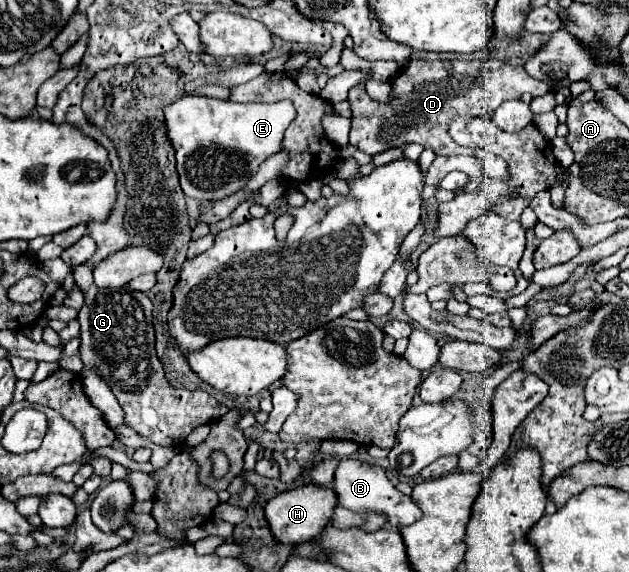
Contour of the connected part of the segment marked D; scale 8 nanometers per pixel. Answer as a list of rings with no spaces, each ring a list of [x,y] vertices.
[[[489,59],[489,61],[413,61],[403,67],[403,73],[393,81],[393,101],[389,105],[373,101],[367,93],[365,87],[353,87],[349,91],[349,103],[351,103],[351,133],[349,133],[349,143],[355,145],[357,149],[375,155],[379,151],[387,151],[391,147],[403,147],[405,143],[421,143],[427,149],[433,149],[437,155],[471,155],[477,159],[483,159],[485,153],[479,149],[469,149],[461,147],[451,141],[451,135],[447,133],[449,121],[453,117],[485,117],[491,115],[503,101],[509,99],[521,99],[523,93],[531,93],[533,97],[541,97],[549,93],[551,87],[547,83],[531,79],[523,67],[513,67],[509,63]]]

